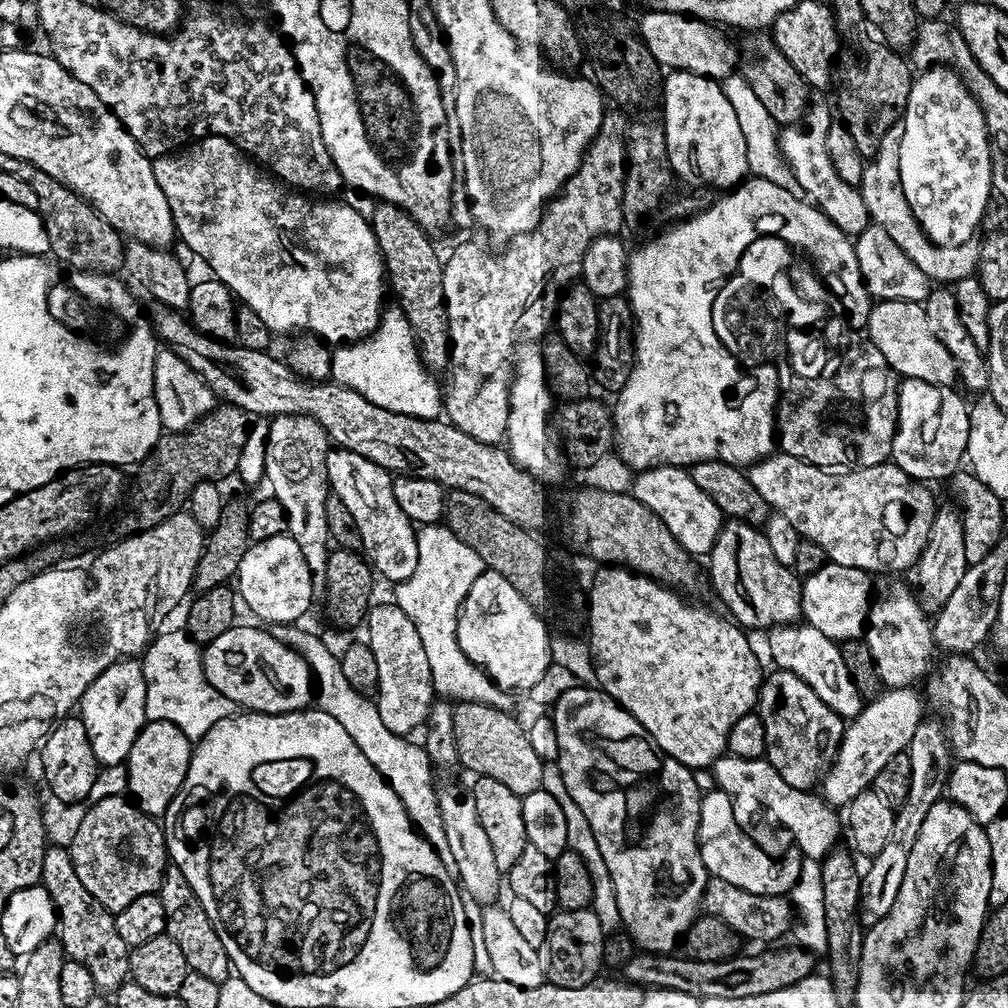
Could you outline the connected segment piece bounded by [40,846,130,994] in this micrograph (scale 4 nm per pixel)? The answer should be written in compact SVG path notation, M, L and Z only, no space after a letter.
M45 847L40 870L42 887L52 895L52 903L56 906L58 921L58 939L67 959L82 962L86 970L90 970L90 978L94 978L97 989L104 994L115 993L121 984L129 979L128 954L129 946L122 942L116 929L116 917L95 900L78 882L78 874L74 874L72 857L69 849Z

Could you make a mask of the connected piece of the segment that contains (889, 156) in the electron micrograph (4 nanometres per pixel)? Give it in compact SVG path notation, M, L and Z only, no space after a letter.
M892 127L877 145L877 154L864 168L863 178L858 187L866 202L869 219L880 226L894 239L898 248L931 281L938 284L955 284L962 278L975 275L980 260L980 244L977 239L968 240L958 246L942 247L935 244L912 213L906 200L900 178L900 148L902 130Z

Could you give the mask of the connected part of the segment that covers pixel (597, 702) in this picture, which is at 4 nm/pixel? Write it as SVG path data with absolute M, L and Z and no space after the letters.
M596 686L566 690L551 705L550 719L557 735L558 767L562 782L586 814L594 838L598 838L599 859L612 879L616 908L632 940L645 953L672 954L688 928L698 919L704 902L704 888L710 879L700 857L698 822L702 793L692 777L693 769L666 756L653 744L645 728Z

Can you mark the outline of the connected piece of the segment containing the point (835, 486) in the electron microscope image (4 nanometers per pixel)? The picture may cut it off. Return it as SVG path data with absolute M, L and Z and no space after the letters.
M780 450L775 454L757 460L747 469L754 490L766 498L772 512L780 512L794 525L794 530L803 539L822 546L827 559L838 566L860 568L863 572L904 572L917 563L927 544L931 524L935 520L938 501L932 497L927 483L913 480L891 462L869 468L851 470L829 470L802 462L796 456L789 456Z

